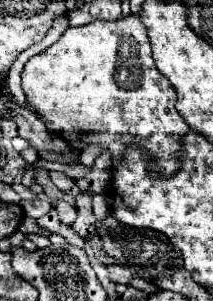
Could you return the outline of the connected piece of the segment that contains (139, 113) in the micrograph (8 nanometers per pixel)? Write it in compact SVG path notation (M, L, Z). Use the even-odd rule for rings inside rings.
M139 17L69 27L51 47L25 63L21 87L27 105L43 119L45 127L63 135L75 151L81 151L85 141L71 139L73 135L100 135L91 143L111 151L113 169L127 145L137 145L151 155L153 171L149 173L153 177L171 177L181 167L181 137L189 127L175 109L175 89L155 67L147 29Z

